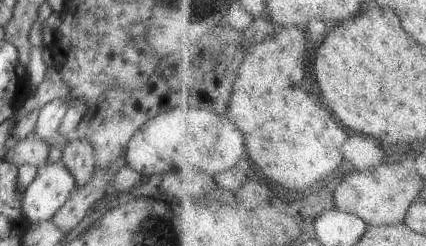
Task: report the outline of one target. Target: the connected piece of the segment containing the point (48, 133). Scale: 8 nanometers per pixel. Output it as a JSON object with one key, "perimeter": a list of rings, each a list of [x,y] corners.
{"perimeter":[[[61,98],[52,100],[40,109],[34,133],[37,134],[37,137],[45,140],[51,147],[58,146],[62,143],[64,143],[64,147],[66,144],[63,137],[60,136],[58,128],[68,107],[68,101]]]}

